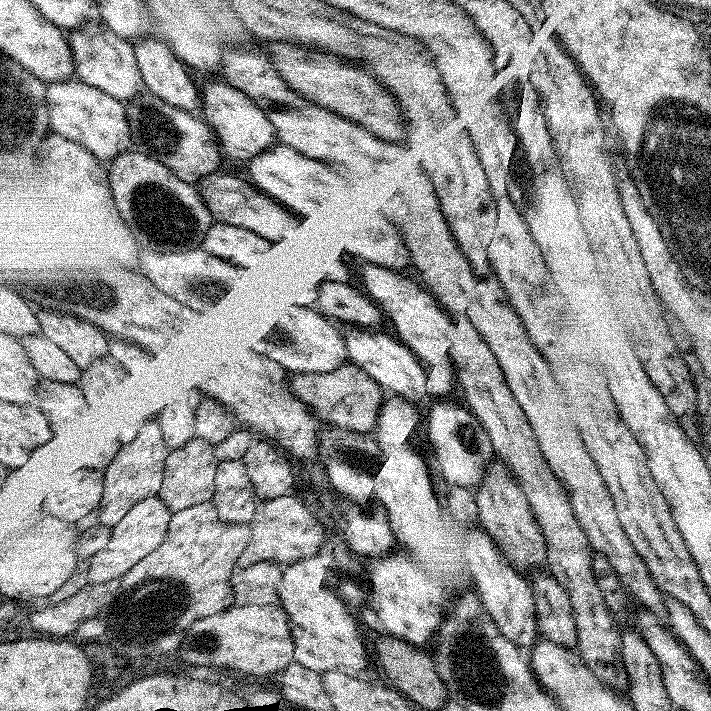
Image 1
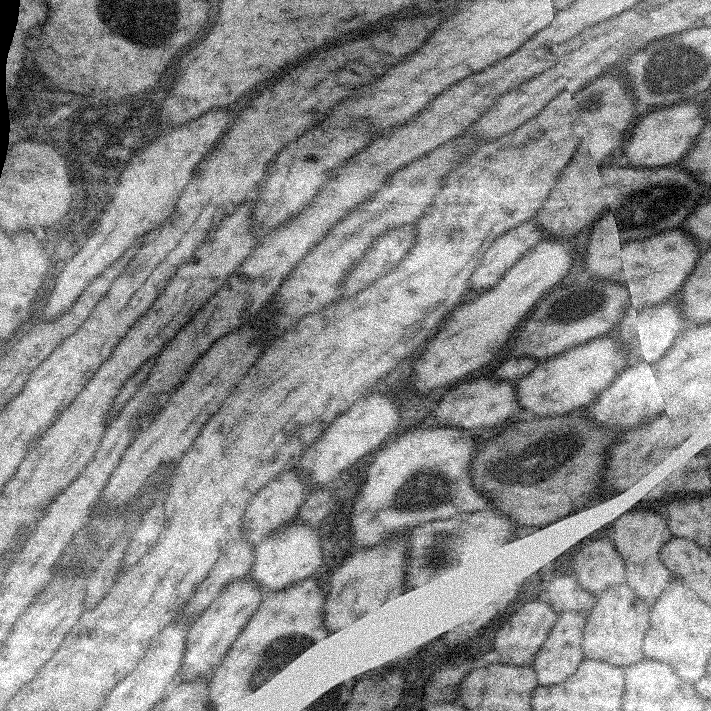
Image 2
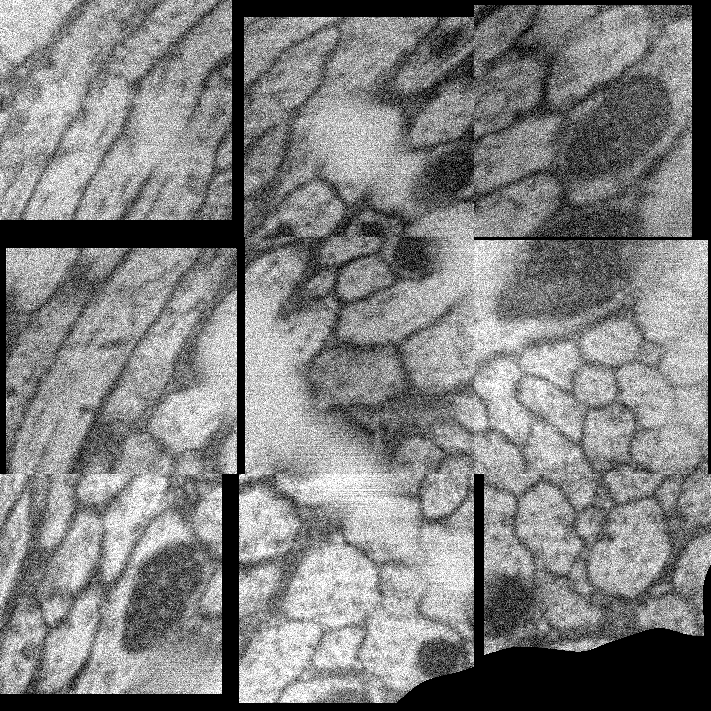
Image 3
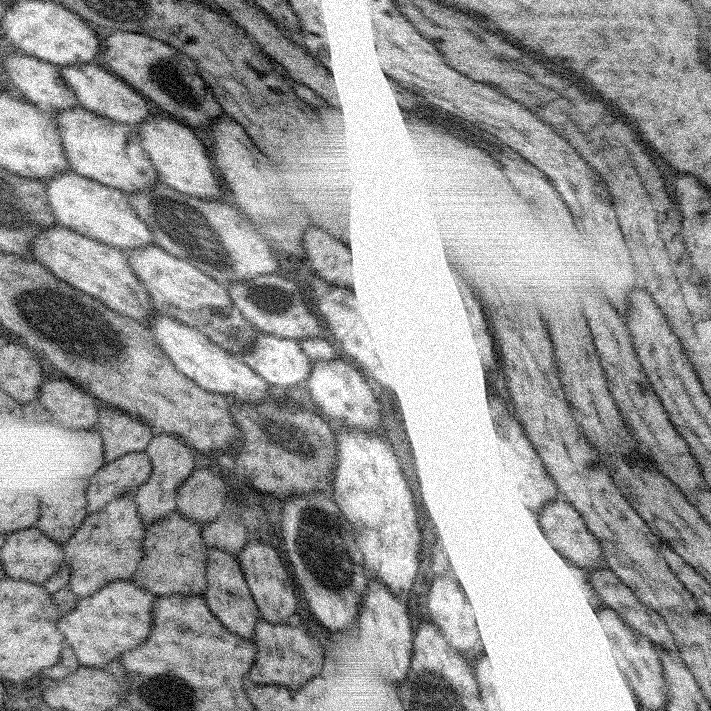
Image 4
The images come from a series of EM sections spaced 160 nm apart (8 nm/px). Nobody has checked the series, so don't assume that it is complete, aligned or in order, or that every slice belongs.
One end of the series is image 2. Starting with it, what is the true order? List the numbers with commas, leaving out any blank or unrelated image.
2, 4, 3, 1

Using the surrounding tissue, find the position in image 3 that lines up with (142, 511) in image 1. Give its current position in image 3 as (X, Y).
(546, 493)

